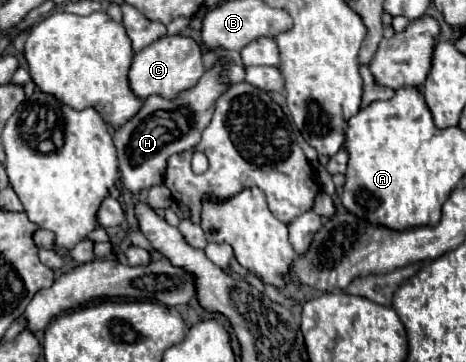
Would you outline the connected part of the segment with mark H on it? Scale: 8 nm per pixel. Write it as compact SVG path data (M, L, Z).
M218 57L214 67L208 69L192 89L178 93L174 99L162 99L160 95L150 95L144 101L144 107L124 127L114 131L114 147L116 147L116 153L118 153L118 165L120 165L124 187L130 193L136 193L136 191L142 191L142 189L150 189L152 185L160 185L162 177L164 177L164 169L166 169L166 159L174 153L182 153L182 151L198 145L202 131L206 129L206 125L212 119L214 103L218 101L218 97L226 91L226 87L230 87L230 83L242 83L242 81L244 81L244 65L236 65L226 57Z

